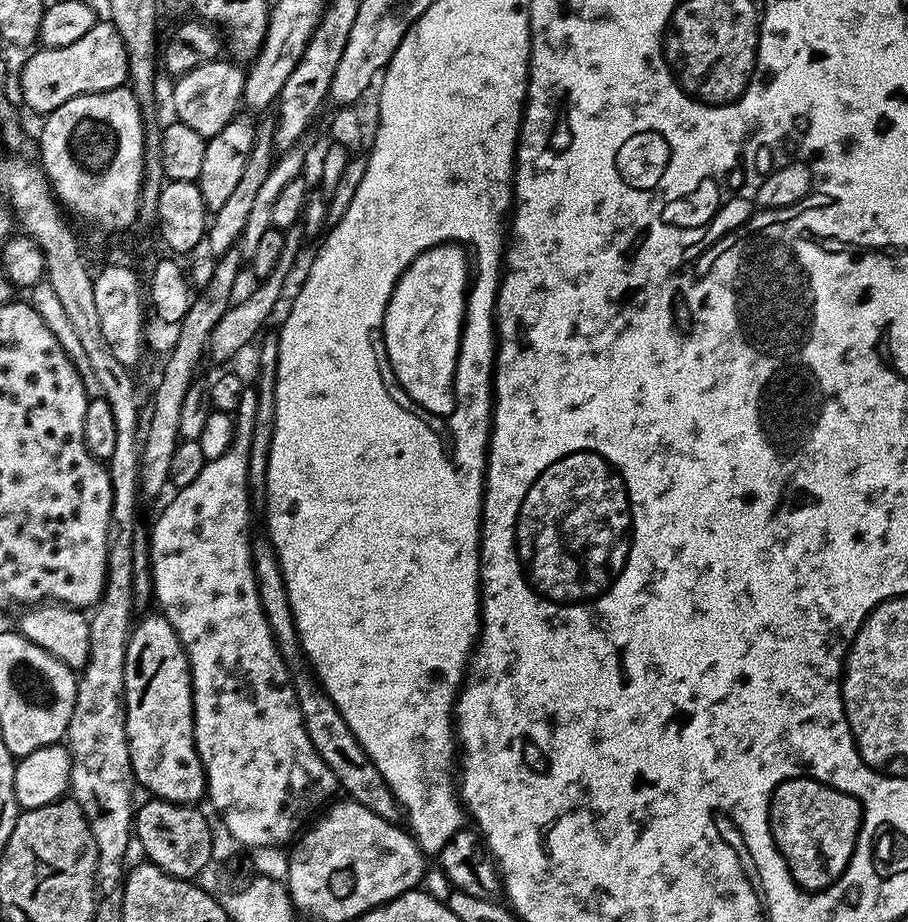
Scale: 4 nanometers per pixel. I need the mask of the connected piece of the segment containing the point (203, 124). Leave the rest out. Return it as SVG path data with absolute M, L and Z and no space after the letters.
M217 58L200 64L194 70L175 77L172 88L172 108L176 111L175 119L190 126L198 134L210 137L218 134L232 120L237 119L244 95L245 69L239 68L231 59Z

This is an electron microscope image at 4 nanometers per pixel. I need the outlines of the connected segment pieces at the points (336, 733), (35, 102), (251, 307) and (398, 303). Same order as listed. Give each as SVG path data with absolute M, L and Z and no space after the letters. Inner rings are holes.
M256 539L252 545L252 565L255 572L256 586L259 588L259 600L263 612L267 616L267 624L275 638L276 648L280 657L288 668L295 688L296 701L303 716L303 725L319 757L326 762L333 771L339 789L351 800L366 806L371 812L378 814L384 821L399 823L402 810L399 801L392 793L388 784L381 776L379 768L374 766L371 757L358 743L356 736L349 728L348 721L341 716L341 712L333 706L331 697L326 695L320 687L319 681L313 676L304 655L303 644L297 634L296 621L293 618L292 607L289 604L288 591L285 588L284 575L276 557L276 549L269 539Z
M98 20L90 28L89 33L84 34L71 46L58 48L41 47L38 52L33 51L18 74L18 83L21 86L22 102L32 111L47 116L58 108L72 101L75 97L84 96L86 93L109 92L110 89L123 87L129 83L128 79L128 55L126 46L122 42L121 35L110 20Z
M300 226L287 229L282 246L282 255L278 257L274 270L270 270L270 274L263 277L257 283L259 285L248 293L246 298L229 305L226 314L219 319L218 325L214 326L214 330L211 331L207 349L208 356L211 356L214 361L224 362L230 359L253 340L279 302L284 290L284 283L287 282L288 275L291 274L292 267L295 266L296 259L300 256L300 247L305 247L305 244L303 230Z
M455 242L436 244L412 260L395 284L384 311L380 338L392 372L409 400L427 415L447 418L456 405L453 376L467 312L469 283L467 251Z

